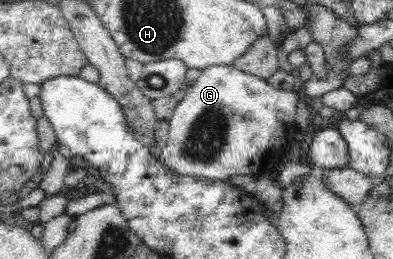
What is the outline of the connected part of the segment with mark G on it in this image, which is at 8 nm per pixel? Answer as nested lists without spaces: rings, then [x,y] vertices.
[[[214,65],[208,66],[201,70],[197,78],[188,84],[186,95],[184,99],[178,103],[176,110],[173,112],[170,121],[169,133],[166,141],[163,142],[161,162],[164,168],[173,172],[173,175],[180,175],[181,177],[196,177],[197,179],[204,178],[206,180],[214,181],[228,181],[235,176],[266,176],[276,168],[276,161],[280,160],[284,155],[284,150],[290,145],[298,133],[295,126],[295,116],[297,113],[297,95],[292,90],[280,90],[270,86],[265,79],[256,75],[249,74],[245,71],[236,69],[233,65]]]

